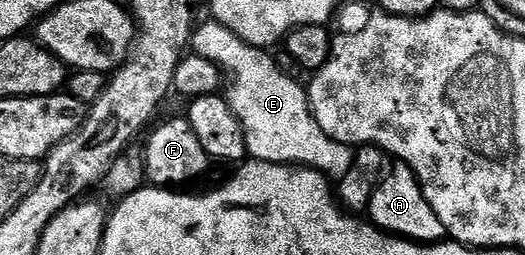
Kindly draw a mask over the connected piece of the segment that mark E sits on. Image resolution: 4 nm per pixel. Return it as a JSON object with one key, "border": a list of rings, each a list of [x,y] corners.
{"border":[[[215,19],[206,20],[206,24],[196,25],[191,48],[223,73],[227,88],[229,84],[227,99],[243,126],[248,155],[272,164],[314,168],[330,178],[345,176],[353,165],[354,149],[328,136],[315,122],[306,85],[289,77],[266,49],[243,42]]]}

